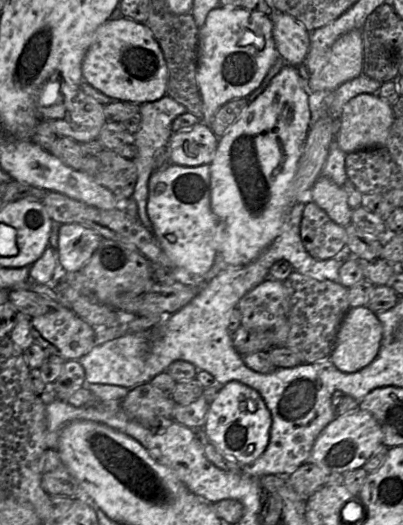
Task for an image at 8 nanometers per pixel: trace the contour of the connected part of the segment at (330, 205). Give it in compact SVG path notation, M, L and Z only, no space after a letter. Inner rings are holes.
M321 175L311 189L311 200L323 209L337 224L346 227L352 223L352 210L345 190L330 178Z

